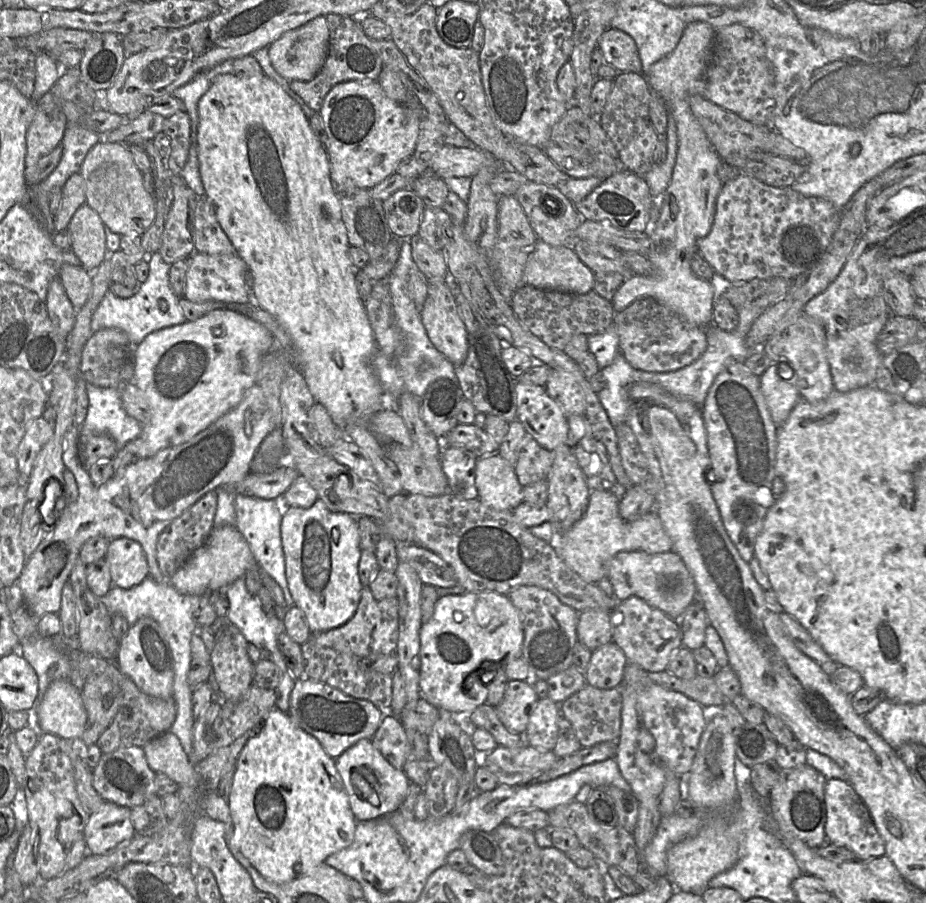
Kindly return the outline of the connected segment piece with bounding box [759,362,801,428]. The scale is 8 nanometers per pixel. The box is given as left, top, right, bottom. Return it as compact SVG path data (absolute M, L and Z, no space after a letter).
M771 362L759 376L761 391L776 428L784 424L790 411L801 398L797 387L787 380L792 379L793 370L784 367L783 371L779 371L778 368L778 364Z

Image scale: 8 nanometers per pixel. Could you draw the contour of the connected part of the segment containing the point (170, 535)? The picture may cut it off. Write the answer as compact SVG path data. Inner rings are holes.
M216 490L207 492L160 533L156 544L156 560L166 579L183 566L192 553L200 548L209 537L214 528L217 498L218 493Z

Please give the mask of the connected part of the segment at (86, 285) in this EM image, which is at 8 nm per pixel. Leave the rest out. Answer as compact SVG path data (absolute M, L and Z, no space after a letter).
M63 264L59 278L65 292L76 310L79 310L89 298L92 288L92 273L83 266Z

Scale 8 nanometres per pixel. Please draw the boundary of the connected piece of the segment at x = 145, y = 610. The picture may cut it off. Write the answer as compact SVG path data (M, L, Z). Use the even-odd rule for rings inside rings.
M148 576L140 584L128 589L112 584L109 591L100 598L110 614L120 613L127 620L129 626L142 617L150 617L163 630L172 653L174 668L173 698L176 703L176 718L170 731L178 737L185 753L191 755L193 752L193 729L196 719L192 712L193 690L188 685L187 674L192 659L191 637L198 630L197 617L200 596L182 594L169 581L158 583Z

